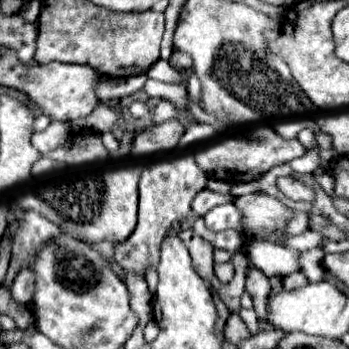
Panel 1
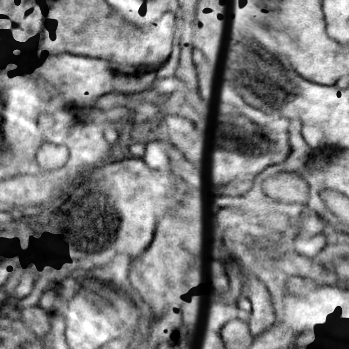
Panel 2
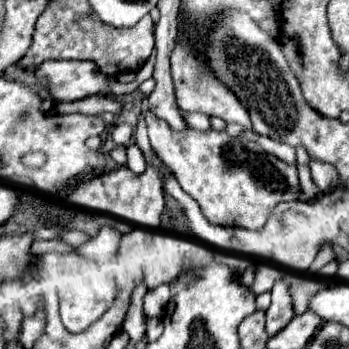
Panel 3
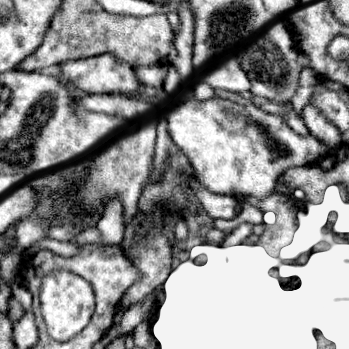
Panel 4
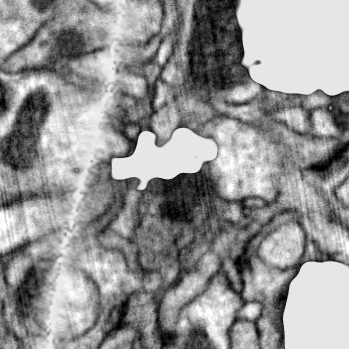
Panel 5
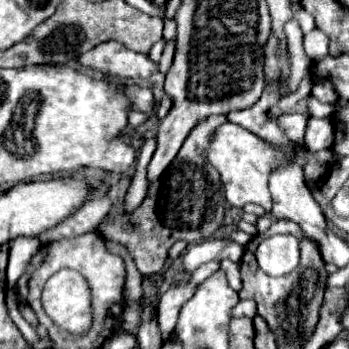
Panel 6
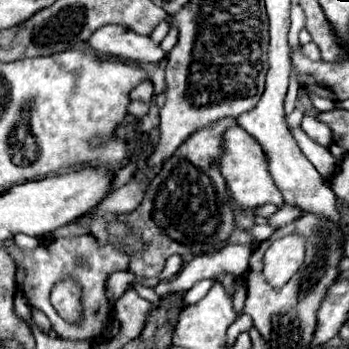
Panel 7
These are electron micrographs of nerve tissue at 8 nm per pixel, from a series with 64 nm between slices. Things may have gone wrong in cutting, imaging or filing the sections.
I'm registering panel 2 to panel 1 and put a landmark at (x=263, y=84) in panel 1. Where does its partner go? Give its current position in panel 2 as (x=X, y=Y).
(x=237, y=54)

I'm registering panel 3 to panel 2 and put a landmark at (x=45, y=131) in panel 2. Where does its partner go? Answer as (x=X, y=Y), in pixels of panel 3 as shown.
(x=22, y=140)

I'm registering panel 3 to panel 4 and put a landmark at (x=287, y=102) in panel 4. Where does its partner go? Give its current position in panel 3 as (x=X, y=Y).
(x=289, y=139)

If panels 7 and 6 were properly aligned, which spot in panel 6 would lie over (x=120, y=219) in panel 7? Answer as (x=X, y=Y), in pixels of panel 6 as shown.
(x=120, y=215)

